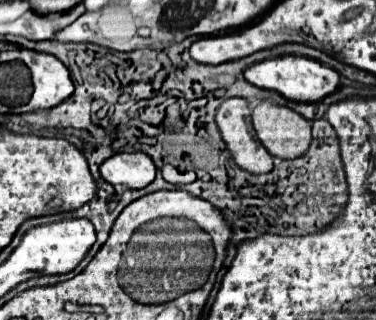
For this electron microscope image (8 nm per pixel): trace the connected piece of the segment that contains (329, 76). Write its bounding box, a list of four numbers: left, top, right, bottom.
[244,56,340,104]

